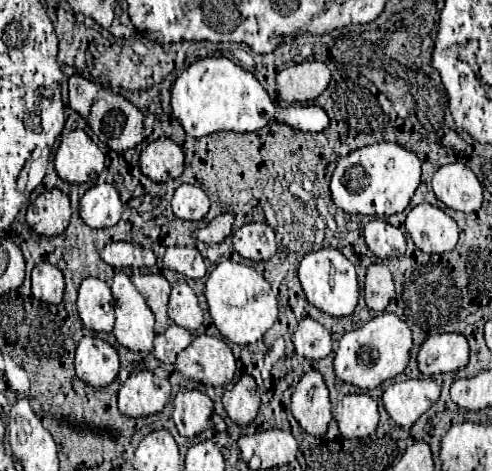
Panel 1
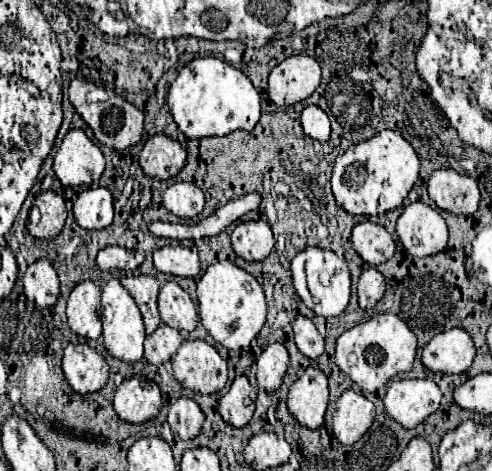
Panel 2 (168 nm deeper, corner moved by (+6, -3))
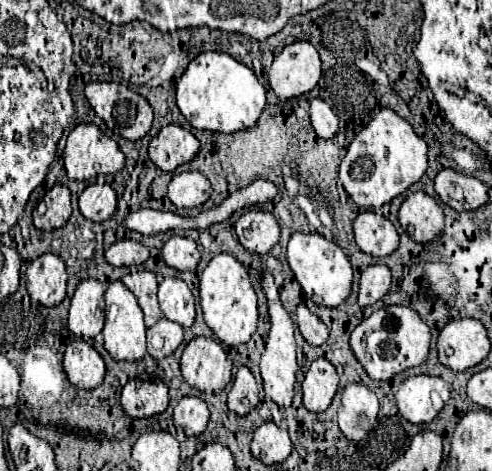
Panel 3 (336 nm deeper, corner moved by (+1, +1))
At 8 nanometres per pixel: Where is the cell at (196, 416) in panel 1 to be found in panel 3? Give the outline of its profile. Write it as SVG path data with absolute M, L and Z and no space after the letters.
M183 396L173 408L173 420L187 436L201 436L209 422L207 404L197 396Z

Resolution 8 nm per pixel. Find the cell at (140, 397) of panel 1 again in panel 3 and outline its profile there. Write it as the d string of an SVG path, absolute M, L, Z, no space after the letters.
M129 380L121 392L121 406L131 418L161 414L169 404L167 386L161 380Z

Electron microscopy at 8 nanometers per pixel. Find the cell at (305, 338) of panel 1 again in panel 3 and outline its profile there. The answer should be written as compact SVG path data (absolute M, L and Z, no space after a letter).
M297 306L295 312L295 322L301 332L301 336L311 344L311 346L321 346L329 338L327 326L307 310L307 306Z

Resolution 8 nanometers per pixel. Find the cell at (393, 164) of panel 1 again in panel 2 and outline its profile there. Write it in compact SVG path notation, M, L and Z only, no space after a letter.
M382 130L376 136L350 146L334 162L332 192L336 202L350 214L376 216L402 206L410 188L418 180L420 160L410 142L394 130Z

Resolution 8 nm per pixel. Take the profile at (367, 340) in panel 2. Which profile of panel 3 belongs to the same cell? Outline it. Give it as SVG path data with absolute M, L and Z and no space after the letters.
M385 306L381 310L375 310L351 332L349 344L371 380L389 382L395 374L419 366L427 358L429 340L431 332L415 310L407 306Z

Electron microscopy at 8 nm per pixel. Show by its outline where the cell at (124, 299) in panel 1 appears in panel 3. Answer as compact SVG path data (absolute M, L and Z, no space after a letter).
M115 280L107 286L105 292L105 328L103 328L103 338L105 338L105 350L115 358L115 360L141 360L147 350L145 350L145 322L143 322L143 312L141 306L137 304L137 298L121 280Z

